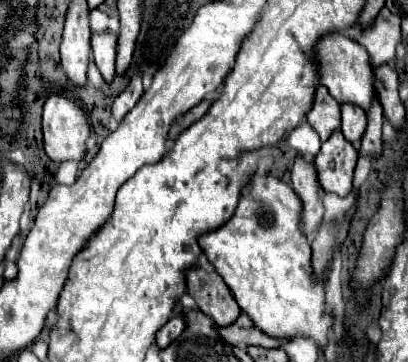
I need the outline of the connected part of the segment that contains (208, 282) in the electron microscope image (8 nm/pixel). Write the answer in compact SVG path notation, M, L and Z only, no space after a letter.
M195 267L187 277L189 295L197 301L197 307L211 315L217 325L227 327L241 315L239 305L231 299L231 289L219 279L219 275L207 273L203 267Z

